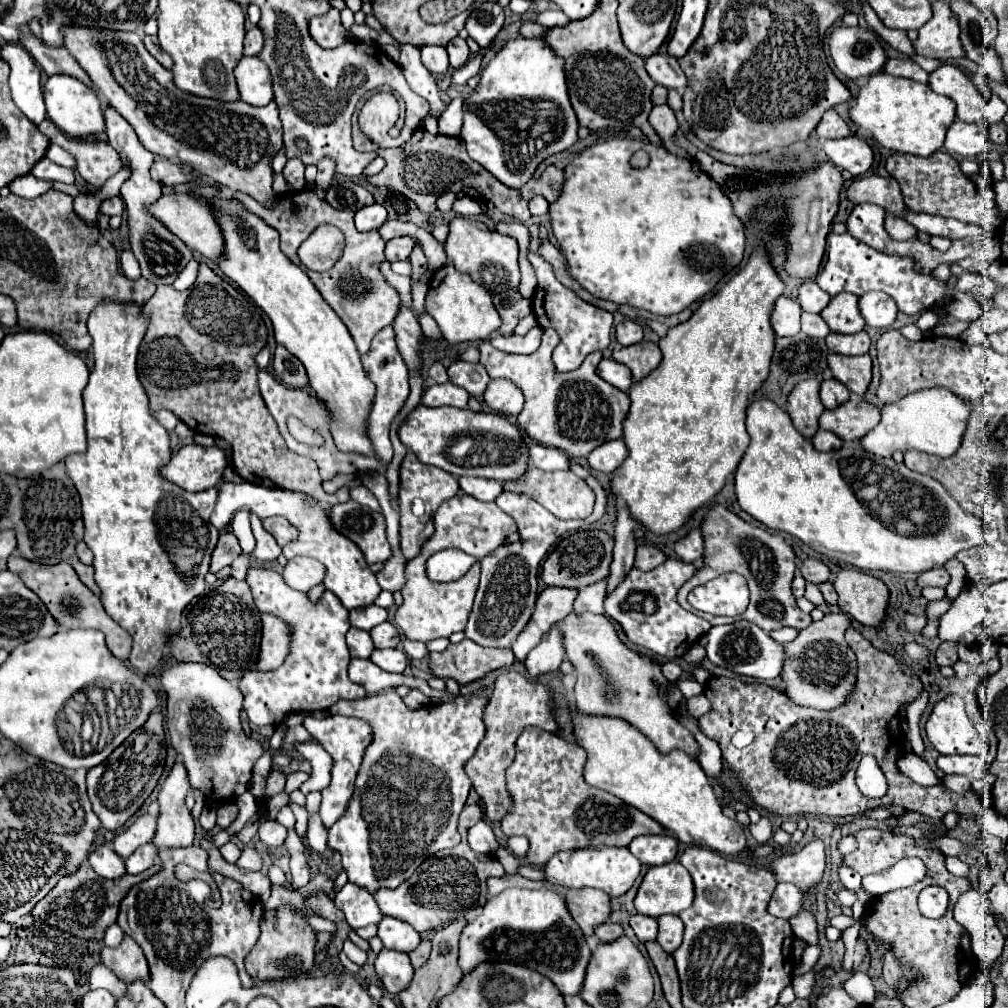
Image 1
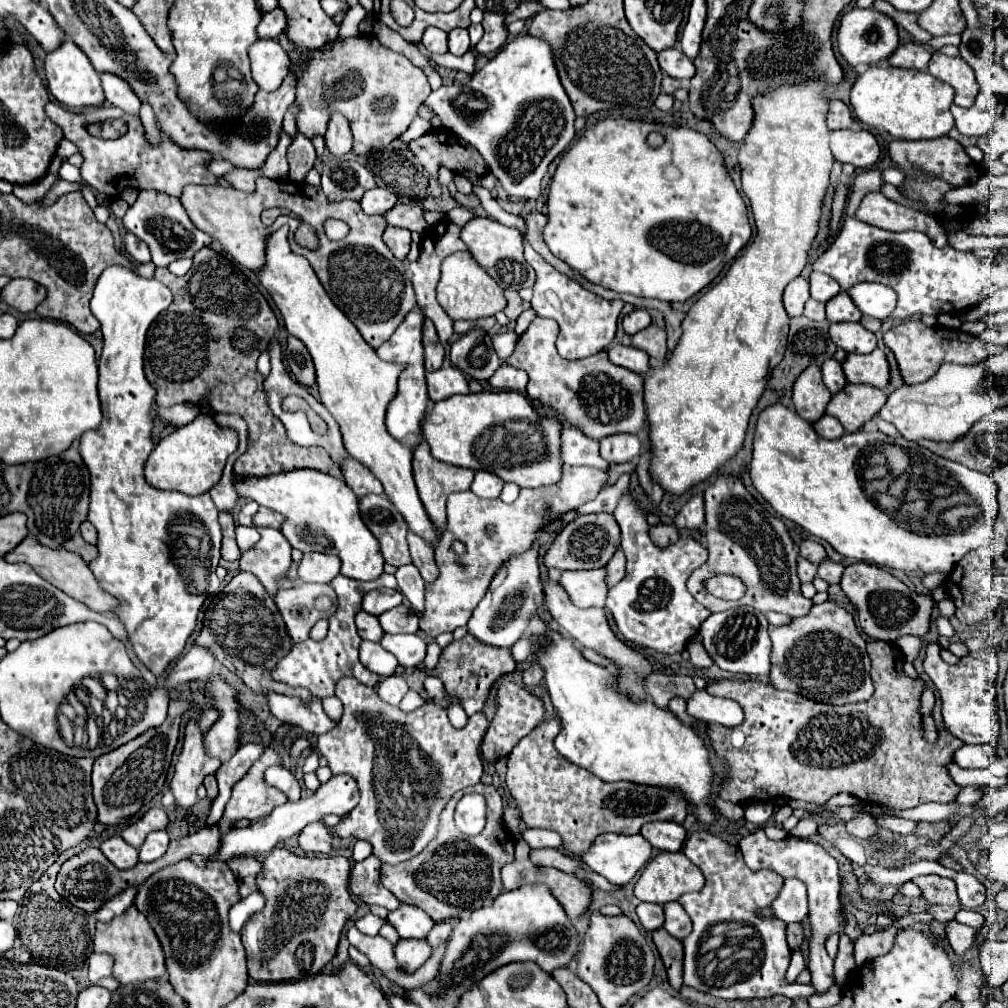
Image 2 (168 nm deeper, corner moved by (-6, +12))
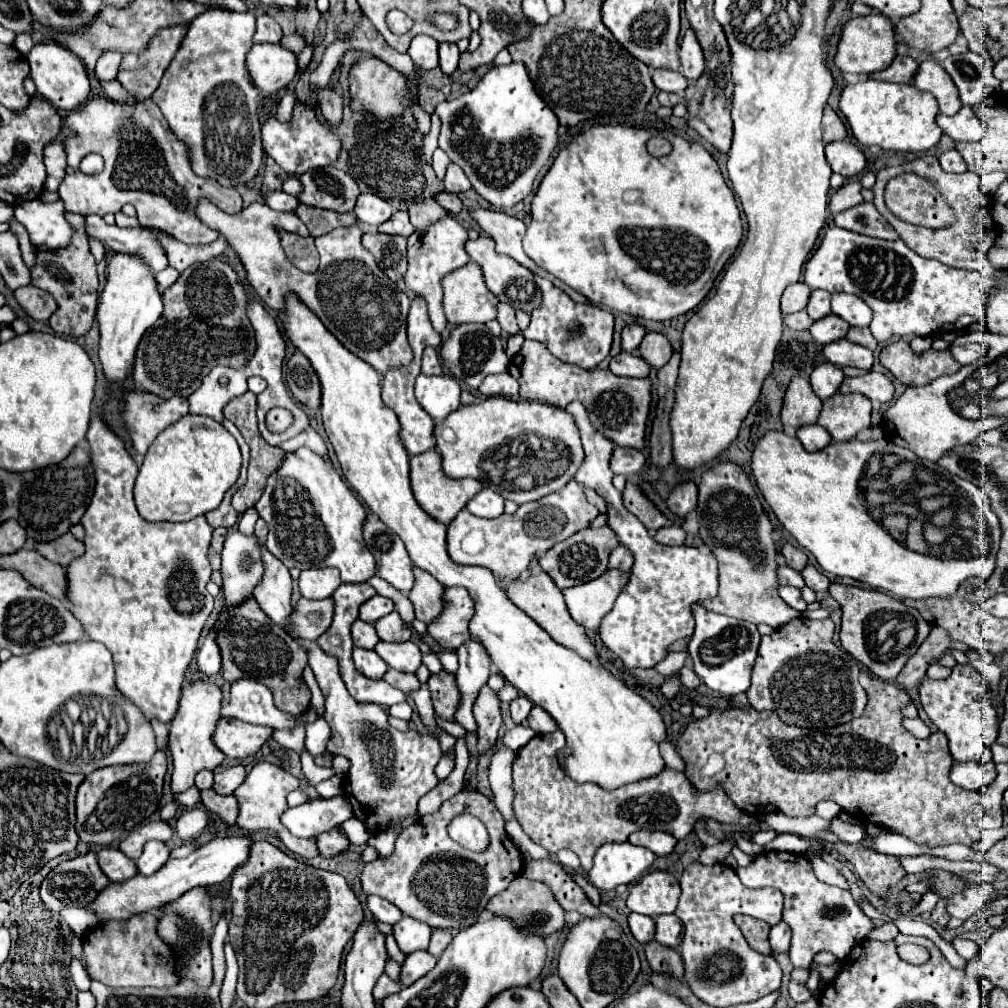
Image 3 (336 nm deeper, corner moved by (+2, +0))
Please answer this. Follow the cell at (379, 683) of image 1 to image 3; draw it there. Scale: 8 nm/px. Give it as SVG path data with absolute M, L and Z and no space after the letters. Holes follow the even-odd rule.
M354 648L354 664L356 670L370 680L380 680L388 670L388 664L384 664L374 650L364 648Z

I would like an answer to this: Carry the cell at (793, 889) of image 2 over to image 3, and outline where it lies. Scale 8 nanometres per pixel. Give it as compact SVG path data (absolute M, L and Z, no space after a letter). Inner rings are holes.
M780 920L778 924L772 926L770 944L772 944L774 952L786 952L788 946L790 946L790 938L792 938L792 930L784 920Z

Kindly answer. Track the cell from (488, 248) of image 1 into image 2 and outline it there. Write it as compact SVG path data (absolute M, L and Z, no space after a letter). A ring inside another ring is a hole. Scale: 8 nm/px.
M476 216L462 228L462 240L472 252L474 260L502 286L502 288L512 288L512 290L522 290L522 288L532 288L536 282L536 272L528 262L524 260L524 246L522 246L522 236L516 228L508 228L492 218L480 218Z

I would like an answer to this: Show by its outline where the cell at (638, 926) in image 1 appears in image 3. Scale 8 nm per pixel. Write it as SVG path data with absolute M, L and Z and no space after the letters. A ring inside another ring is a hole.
M630 914L628 916L628 924L630 924L630 932L632 936L646 944L650 940L654 940L654 920L650 916L644 916L644 914Z

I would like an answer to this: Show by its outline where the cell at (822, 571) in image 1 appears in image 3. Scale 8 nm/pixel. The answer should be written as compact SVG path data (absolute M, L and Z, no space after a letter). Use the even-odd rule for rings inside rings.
M784 544L784 546L782 546L782 554L784 554L784 558L786 558L786 564L788 564L790 568L798 570L798 572L802 572L802 570L808 566L808 556L806 556L800 548L796 548L796 546L792 546L792 544Z

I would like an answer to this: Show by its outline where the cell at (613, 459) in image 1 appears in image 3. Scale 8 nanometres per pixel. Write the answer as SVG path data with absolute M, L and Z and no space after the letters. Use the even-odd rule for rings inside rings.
M616 446L612 450L612 458L610 458L610 470L614 474L622 474L626 478L632 478L636 476L642 466L644 466L646 458L640 450L634 450L634 448L622 448L622 446Z

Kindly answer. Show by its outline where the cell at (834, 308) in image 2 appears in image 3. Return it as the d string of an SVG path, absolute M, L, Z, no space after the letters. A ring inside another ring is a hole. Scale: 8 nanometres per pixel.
M836 314L824 316L824 318L816 320L810 326L812 338L816 338L816 342L820 342L820 344L828 344L828 342L834 342L834 340L840 340L840 338L844 338L848 334L848 330L850 330L848 322L840 320Z

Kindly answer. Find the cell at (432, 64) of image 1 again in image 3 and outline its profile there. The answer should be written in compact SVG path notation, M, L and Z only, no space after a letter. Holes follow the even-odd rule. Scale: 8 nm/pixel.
M418 34L412 40L408 54L414 60L414 64L422 70L438 68L438 42L426 34Z

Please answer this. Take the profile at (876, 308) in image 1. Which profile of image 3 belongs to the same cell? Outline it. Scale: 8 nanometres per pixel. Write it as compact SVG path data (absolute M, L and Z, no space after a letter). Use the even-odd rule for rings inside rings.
M846 292L832 294L832 312L836 316L844 318L850 326L866 328L872 322L870 306L862 298L858 298L854 294L846 294Z

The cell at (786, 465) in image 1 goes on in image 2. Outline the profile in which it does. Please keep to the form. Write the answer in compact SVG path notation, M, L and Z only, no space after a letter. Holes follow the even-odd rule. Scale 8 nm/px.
M782 404L768 406L758 416L750 476L756 490L780 516L796 522L812 536L826 540L838 554L902 572L948 574L968 552L992 538L998 516L996 482L988 474L936 456L916 442L890 438L882 432L858 430L854 434L844 434L838 440L824 440L808 422L804 422L804 418ZM890 446L896 446L898 456L886 456ZM910 484L916 484L916 490L910 494L916 494L918 498L906 496L912 488Z

